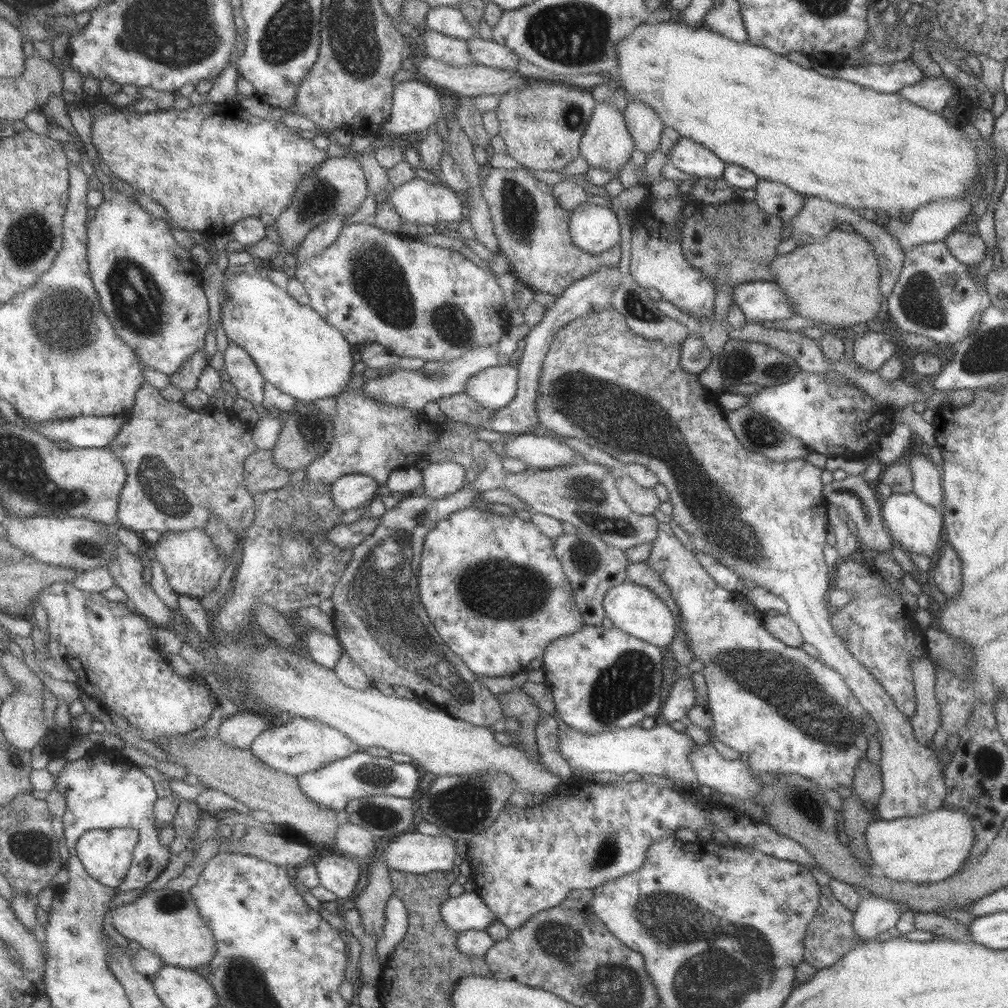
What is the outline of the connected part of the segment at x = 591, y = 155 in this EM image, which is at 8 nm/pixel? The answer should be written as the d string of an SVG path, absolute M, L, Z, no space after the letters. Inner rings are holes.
M596 103L580 146L580 154L589 161L589 166L616 173L622 169L623 164L626 164L634 150L636 150L636 146L633 144L631 134L625 124L623 112L621 114L621 108L611 105L611 103Z

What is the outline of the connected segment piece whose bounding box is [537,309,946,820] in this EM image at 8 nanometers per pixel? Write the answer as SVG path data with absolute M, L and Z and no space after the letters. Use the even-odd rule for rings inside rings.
M613 309L598 311L591 313L589 317L579 317L577 321L569 323L566 328L561 328L557 333L553 345L550 346L550 352L544 362L544 369L539 381L539 392L537 399L537 407L539 407L539 419L546 429L555 431L560 436L566 438L575 438L584 441L593 448L598 448L615 458L620 463L634 462L646 466L657 478L658 483L663 484L668 493L669 502L672 504L672 520L679 526L688 536L689 540L695 546L697 551L707 554L719 564L725 565L731 569L739 578L743 579L747 584L764 588L769 592L780 596L788 604L787 616L798 625L802 640L811 644L819 654L819 659L833 670L836 670L845 681L845 684L851 689L853 696L859 701L859 704L867 711L871 718L876 722L878 728L878 742L881 746L879 759L880 772L882 776L882 793L879 797L877 805L877 816L882 820L894 820L900 817L910 818L925 815L929 812L937 811L941 807L943 797L946 793L944 784L944 776L940 765L937 764L936 752L930 747L921 745L915 740L912 733L912 726L908 716L901 714L900 710L893 704L889 695L881 688L881 685L869 674L869 671L845 648L845 642L833 632L833 627L829 624L829 617L833 608L826 602L827 594L831 589L830 582L832 577L831 568L827 567L823 558L823 546L825 546L825 534L828 531L828 518L826 515L826 499L822 496L822 482L819 469L811 463L807 463L804 459L795 459L790 461L769 461L762 454L757 454L745 450L739 441L735 438L731 427L727 425L724 412L717 404L717 393L711 393L697 380L697 374L691 374L681 370L678 360L681 356L681 345L661 345L656 341L649 341L642 336L633 334L629 330L627 323L623 322L623 317L617 314Z

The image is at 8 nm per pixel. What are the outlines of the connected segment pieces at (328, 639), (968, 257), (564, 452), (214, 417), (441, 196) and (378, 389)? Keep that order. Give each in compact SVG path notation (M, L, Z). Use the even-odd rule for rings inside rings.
M317 628L305 635L307 655L315 662L333 670L345 652L339 637L321 632Z
M953 229L943 241L949 252L967 266L977 266L976 263L985 256L985 244L977 233L969 234Z
M543 433L520 434L505 442L500 459L518 458L527 462L531 468L551 469L563 467L574 461L578 452L555 438L551 439Z
M147 382L141 385L136 400L131 422L121 427L107 447L124 462L129 472L120 494L119 525L140 535L151 529L161 533L205 529L215 517L225 521L232 531L243 535L256 521L257 512L254 494L244 485L244 462L258 449L253 438L253 425L245 425L223 403L216 412L209 412L203 408L187 408L181 402L171 402Z
M423 178L396 186L388 193L388 200L400 213L403 222L409 224L437 224L437 222L459 222L468 215L464 196L445 184L431 184Z
M494 346L483 347L473 349L467 355L449 362L446 360L427 361L424 368L399 370L378 379L366 379L361 387L364 394L372 396L376 400L381 400L381 403L395 405L399 409L403 407L403 409L407 409L411 413L424 413L425 406L429 402L437 402L440 398L466 392L466 384L473 375L492 366L505 365L507 362L508 357L499 357Z

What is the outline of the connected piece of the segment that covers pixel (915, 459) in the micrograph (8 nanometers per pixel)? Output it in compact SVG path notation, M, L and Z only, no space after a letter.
M913 453L909 457L908 465L912 478L912 493L940 512L943 502L941 477L931 459L927 455Z

